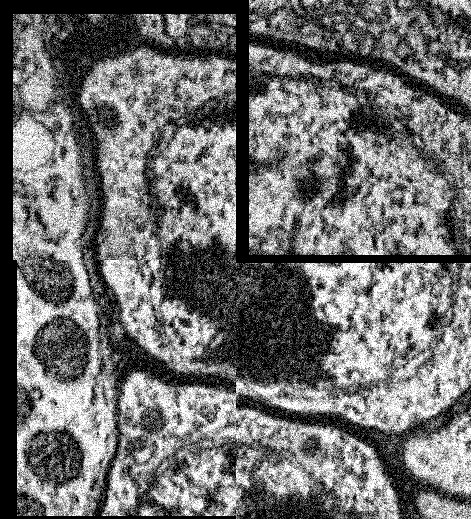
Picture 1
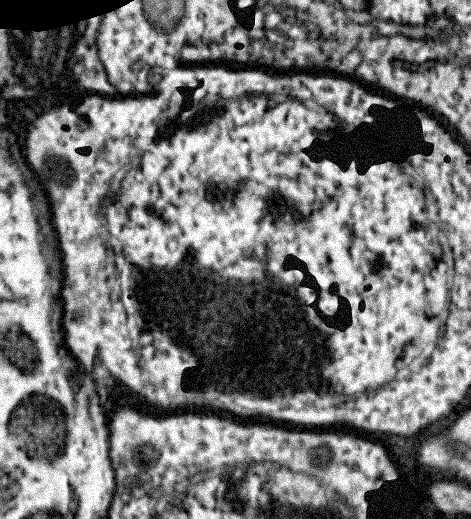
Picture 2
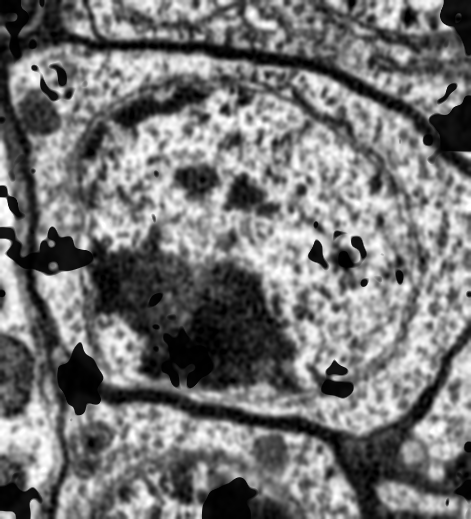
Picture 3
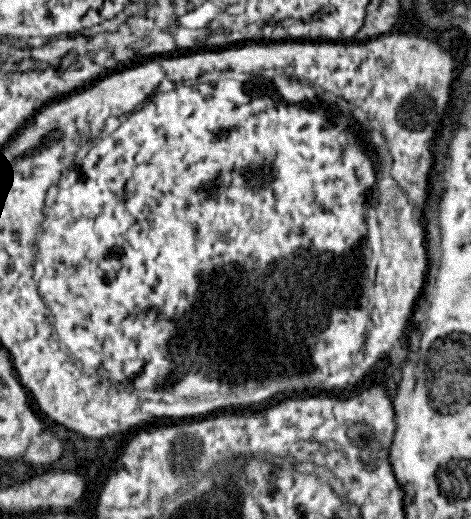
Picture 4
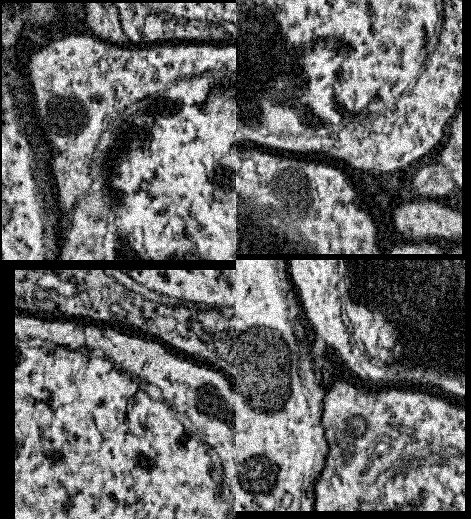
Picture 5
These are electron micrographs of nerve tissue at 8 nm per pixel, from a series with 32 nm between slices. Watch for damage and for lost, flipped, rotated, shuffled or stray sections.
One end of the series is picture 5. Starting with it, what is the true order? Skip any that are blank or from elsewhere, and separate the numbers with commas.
5, 4, 3, 2, 1

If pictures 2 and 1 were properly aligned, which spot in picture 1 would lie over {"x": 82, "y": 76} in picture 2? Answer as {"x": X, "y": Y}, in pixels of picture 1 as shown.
{"x": 139, "y": 24}

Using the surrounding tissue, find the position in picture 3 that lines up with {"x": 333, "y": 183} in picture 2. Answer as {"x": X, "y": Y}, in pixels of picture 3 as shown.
{"x": 302, "y": 177}

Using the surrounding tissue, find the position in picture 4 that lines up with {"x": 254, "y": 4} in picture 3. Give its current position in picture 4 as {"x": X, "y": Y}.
{"x": 200, "y": 1}

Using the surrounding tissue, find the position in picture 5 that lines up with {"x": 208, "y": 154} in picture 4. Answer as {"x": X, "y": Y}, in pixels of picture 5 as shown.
{"x": 55, "y": 423}

